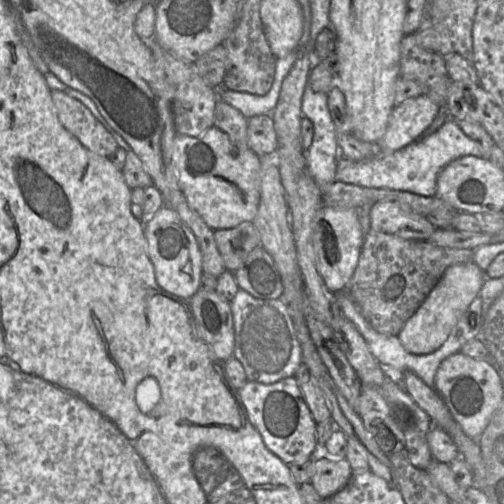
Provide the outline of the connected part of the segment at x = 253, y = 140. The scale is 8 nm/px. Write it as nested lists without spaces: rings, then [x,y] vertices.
[[[273,111],[248,120],[248,145],[259,157],[274,152],[278,147],[277,134],[273,122]]]

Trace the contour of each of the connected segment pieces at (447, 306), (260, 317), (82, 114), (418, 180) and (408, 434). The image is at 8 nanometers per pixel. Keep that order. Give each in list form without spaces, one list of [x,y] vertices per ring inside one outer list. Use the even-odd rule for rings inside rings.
[[[474,261],[450,266],[398,334],[403,347],[416,355],[430,354],[439,349],[474,298],[479,296],[485,278],[485,271]]]
[[[238,289],[231,301],[235,357],[243,366],[247,381],[273,384],[294,376],[302,363],[301,348],[284,302],[258,299]]]
[[[50,89],[50,94],[60,123],[85,148],[104,157],[117,149],[114,137],[82,102],[64,91]]]
[[[449,119],[433,134],[400,150],[382,150],[372,158],[361,161],[342,156],[337,162],[336,182],[365,188],[407,191],[424,197],[436,196],[439,172],[450,162],[467,155],[483,157],[481,146],[470,139],[454,119]]]
[[[386,375],[380,386],[362,385],[357,414],[387,457],[404,457],[415,467],[424,470],[434,461],[427,440],[431,428],[429,415],[414,402],[402,384],[389,376]]]

